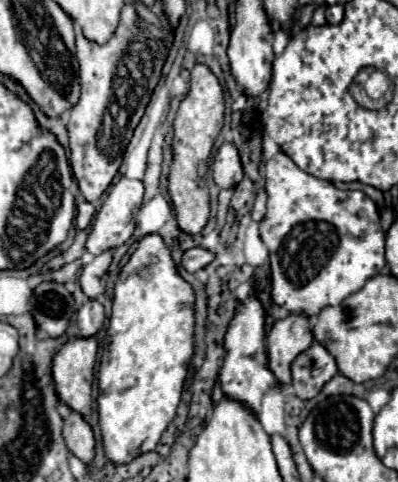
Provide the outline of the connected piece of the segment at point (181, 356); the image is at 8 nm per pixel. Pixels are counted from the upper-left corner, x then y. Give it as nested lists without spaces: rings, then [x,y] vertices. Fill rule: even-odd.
[[[155,233],[143,237],[115,281],[115,297],[107,329],[109,358],[101,359],[96,375],[99,385],[97,411],[103,451],[113,465],[127,465],[141,453],[153,451],[163,431],[175,417],[187,375],[187,361],[191,361],[193,355],[193,301],[195,293],[191,285],[177,273],[163,239]]]

